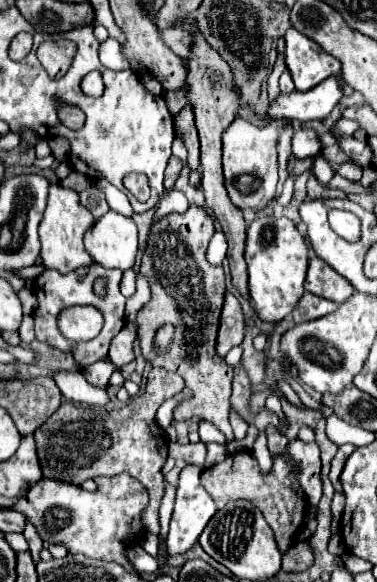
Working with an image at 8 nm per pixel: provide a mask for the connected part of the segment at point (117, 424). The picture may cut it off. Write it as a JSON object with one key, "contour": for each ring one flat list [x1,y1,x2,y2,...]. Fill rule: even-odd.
{"contour":[[152,368,144,394,132,398,132,402,118,410,82,408,72,402,64,402,60,410,56,410,56,414,52,414,52,418,48,418,48,422,44,422,44,426,34,434,44,478,80,484,88,478,128,472,132,478,140,480,150,494,150,502,140,516,148,533,158,535,158,508,164,494,162,466,168,456,168,438,156,424,156,410,182,388,184,380,181,376,164,368]]}

